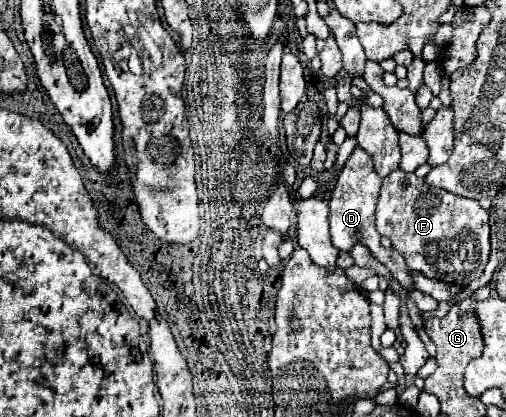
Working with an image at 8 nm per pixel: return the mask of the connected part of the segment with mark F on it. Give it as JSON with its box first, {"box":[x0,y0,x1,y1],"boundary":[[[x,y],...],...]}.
{"box":[376,170,490,286],"boundary":[[[394,170],[382,182],[376,222],[380,236],[392,240],[412,272],[456,286],[468,286],[484,272],[490,256],[490,226],[488,212],[476,200],[432,188],[416,174]]]}

